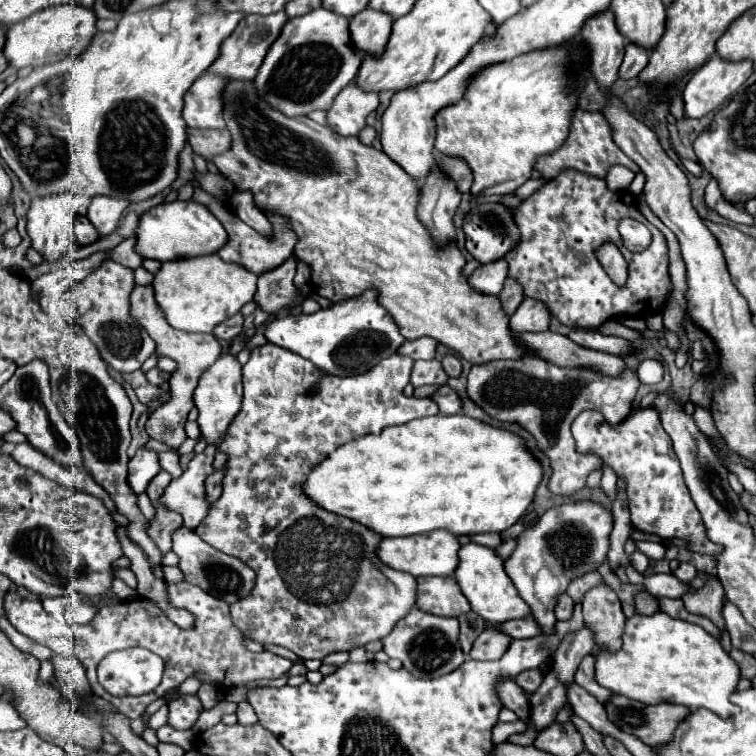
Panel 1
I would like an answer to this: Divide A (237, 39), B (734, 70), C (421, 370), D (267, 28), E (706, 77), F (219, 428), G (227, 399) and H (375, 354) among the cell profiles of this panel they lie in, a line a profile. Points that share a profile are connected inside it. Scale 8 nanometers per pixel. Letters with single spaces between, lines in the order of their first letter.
A D
B E
C
F G
H

